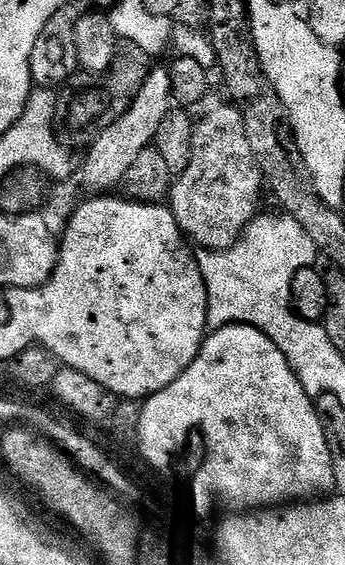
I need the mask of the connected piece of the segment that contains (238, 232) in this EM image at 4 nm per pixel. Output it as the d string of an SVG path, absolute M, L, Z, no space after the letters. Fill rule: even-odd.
M215 106L210 111L203 121L195 124L193 154L189 157L189 166L174 177L169 207L177 226L192 245L200 244L200 249L219 252L236 244L243 236L243 229L260 215L259 203L263 200L263 192L265 196L265 185L253 146L249 146L249 138L245 134L242 111L234 106Z

